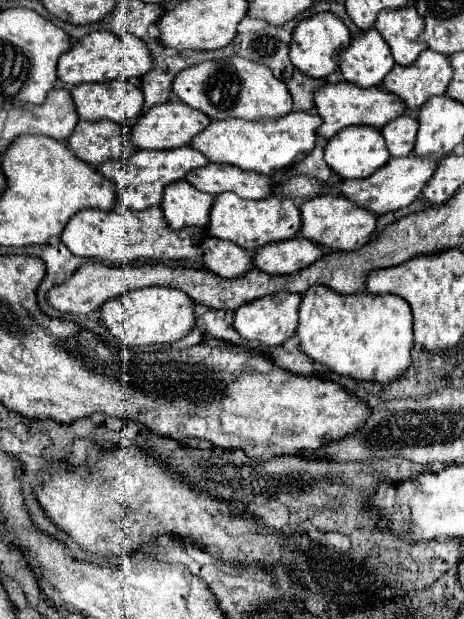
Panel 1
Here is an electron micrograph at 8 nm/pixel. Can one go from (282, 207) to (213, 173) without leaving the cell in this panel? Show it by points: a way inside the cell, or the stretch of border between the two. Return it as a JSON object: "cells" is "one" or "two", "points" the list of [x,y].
{"cells":"two","points":[[215,197],[227,192],[237,194],[240,198],[245,198],[246,200],[258,201],[272,196],[274,192]]}

